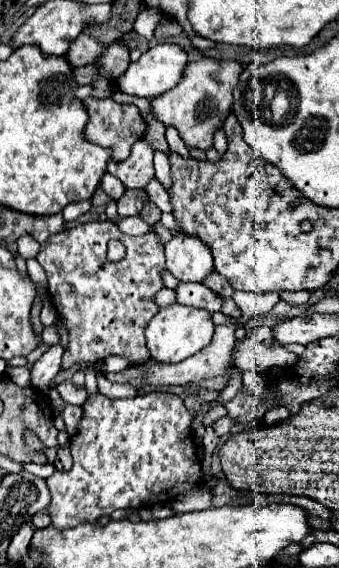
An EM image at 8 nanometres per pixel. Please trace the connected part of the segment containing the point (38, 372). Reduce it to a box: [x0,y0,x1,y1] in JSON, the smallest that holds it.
[32,345,62,391]

